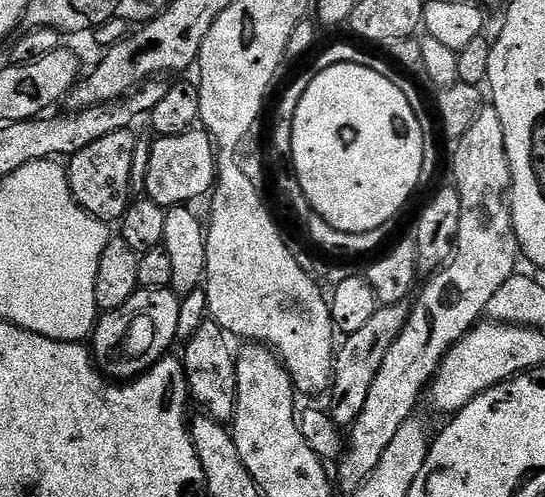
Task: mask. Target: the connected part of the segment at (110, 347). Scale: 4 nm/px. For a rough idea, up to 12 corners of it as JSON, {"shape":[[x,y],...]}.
{"shape":[[137,289],[97,320],[97,369],[123,383],[153,369],[180,329],[181,298]]}

